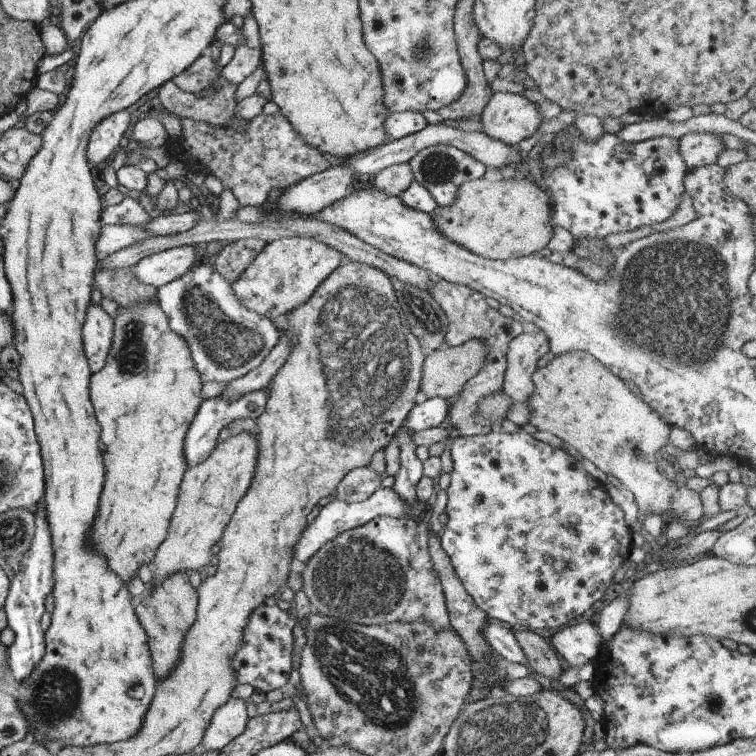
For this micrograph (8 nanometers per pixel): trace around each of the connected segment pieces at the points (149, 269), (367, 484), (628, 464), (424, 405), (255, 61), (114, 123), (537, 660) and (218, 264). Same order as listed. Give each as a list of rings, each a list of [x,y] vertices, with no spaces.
[[[181,245],[145,256],[131,267],[131,272],[139,282],[158,289],[170,280],[183,276],[198,261],[200,257],[193,246]]]
[[[361,466],[350,470],[334,488],[330,495],[334,500],[348,503],[358,503],[369,498],[380,486],[383,474],[373,472],[369,466]]]
[[[565,352],[554,356],[542,368],[537,368],[532,376],[533,392],[529,394],[527,402],[531,406],[531,416],[528,423],[537,431],[550,432],[565,444],[572,446],[582,458],[587,458],[595,468],[603,474],[617,478],[631,494],[637,505],[637,518],[643,521],[647,514],[659,514],[663,518],[669,511],[669,502],[679,485],[677,481],[668,480],[655,463],[657,452],[663,455],[663,446],[667,444],[670,425],[660,421],[657,413],[651,412],[650,406],[641,401],[593,356],[586,352]]]
[[[441,397],[419,400],[409,410],[402,422],[407,430],[411,432],[439,427],[443,418],[448,413],[448,402]]]
[[[246,45],[236,46],[234,49],[233,57],[220,70],[220,76],[236,86],[259,66],[261,57],[260,49],[252,49]]]
[[[123,109],[105,116],[93,126],[86,146],[87,160],[93,167],[100,168],[112,160],[129,122],[129,113]]]
[[[529,629],[515,631],[514,639],[527,660],[529,671],[545,676],[549,681],[558,678],[562,671],[561,664],[557,659],[558,654],[548,642]]]
[[[248,237],[233,240],[216,253],[211,265],[223,280],[231,283],[233,280],[237,280],[241,272],[253,262],[263,246],[265,246],[265,242],[259,238]]]

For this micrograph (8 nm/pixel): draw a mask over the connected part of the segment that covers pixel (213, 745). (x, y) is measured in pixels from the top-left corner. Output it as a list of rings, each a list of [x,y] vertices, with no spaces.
[[[230,697],[226,704],[213,712],[209,725],[201,736],[200,744],[209,750],[219,752],[243,732],[248,718],[245,701]]]

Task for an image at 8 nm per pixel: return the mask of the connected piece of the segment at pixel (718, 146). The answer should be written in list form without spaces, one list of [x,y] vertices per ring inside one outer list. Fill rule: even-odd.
[[[711,133],[685,134],[678,139],[678,144],[688,170],[715,164],[717,156],[726,149],[720,136]]]

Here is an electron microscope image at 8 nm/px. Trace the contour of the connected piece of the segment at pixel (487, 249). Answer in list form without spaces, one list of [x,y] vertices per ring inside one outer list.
[[[527,177],[509,178],[509,180],[501,179],[494,182],[487,181],[483,178],[473,179],[472,181],[460,184],[460,187],[457,188],[457,196],[455,196],[455,200],[453,200],[449,206],[443,206],[443,208],[437,207],[437,214],[433,216],[433,224],[435,224],[435,228],[439,230],[439,234],[443,234],[447,240],[451,240],[451,242],[463,246],[467,252],[471,252],[471,254],[475,254],[475,256],[481,256],[481,258],[491,260],[505,260],[510,257],[526,257],[527,255],[535,254],[538,250],[545,247],[551,238],[552,228],[547,224],[547,220],[549,220],[549,207],[549,200],[546,194],[543,194],[543,190]]]

